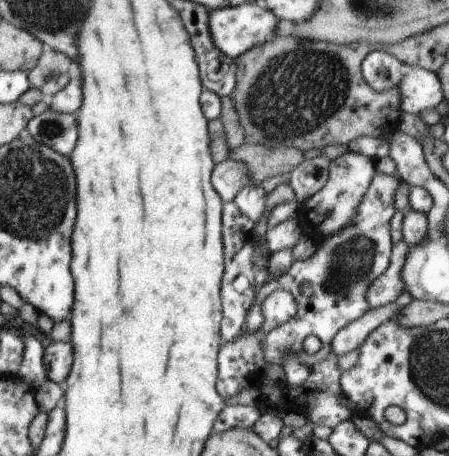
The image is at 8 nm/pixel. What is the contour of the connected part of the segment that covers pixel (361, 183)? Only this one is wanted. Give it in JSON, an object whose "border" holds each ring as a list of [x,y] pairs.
{"border":[[[350,149],[342,155],[338,155],[336,159],[332,159],[328,163],[326,185],[302,203],[304,209],[306,209],[306,215],[310,215],[310,217],[320,217],[322,215],[320,225],[316,225],[314,229],[318,229],[324,235],[334,235],[344,225],[348,225],[348,221],[356,215],[356,207],[358,207],[364,191],[368,189],[368,185],[374,177],[374,171],[376,171],[376,167],[374,167],[374,161],[370,157],[364,157],[364,155],[354,153]]]}

